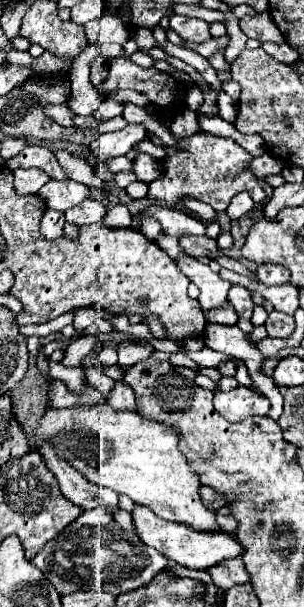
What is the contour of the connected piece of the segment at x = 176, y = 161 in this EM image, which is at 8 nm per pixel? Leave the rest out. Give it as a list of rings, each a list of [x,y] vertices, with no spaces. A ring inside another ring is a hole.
[[[207,132],[181,138],[179,142],[185,146],[185,150],[167,148],[167,158],[163,160],[163,174],[149,184],[149,198],[161,200],[167,206],[179,208],[181,206],[179,198],[189,194],[205,204],[211,204],[217,212],[225,212],[231,198],[243,190],[251,194],[255,204],[265,200],[267,194],[263,190],[263,184],[257,180],[257,176],[249,168],[249,162],[253,160],[253,156],[245,148],[241,148],[237,142],[233,142],[231,138],[207,134]]]

